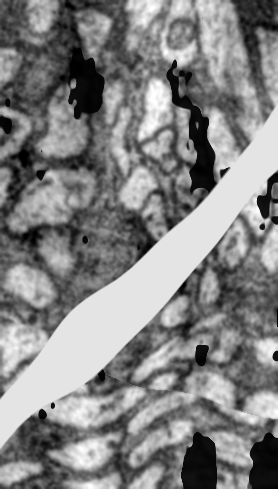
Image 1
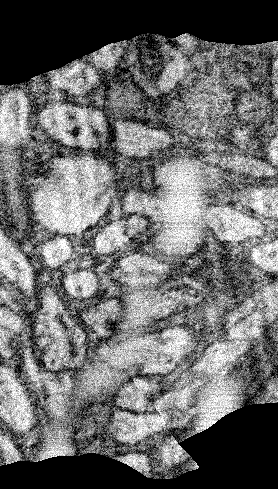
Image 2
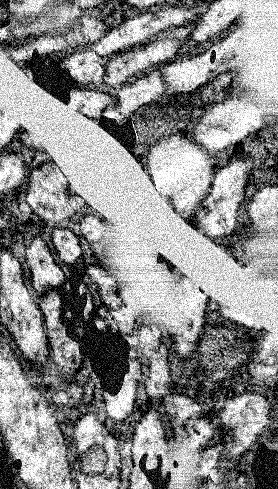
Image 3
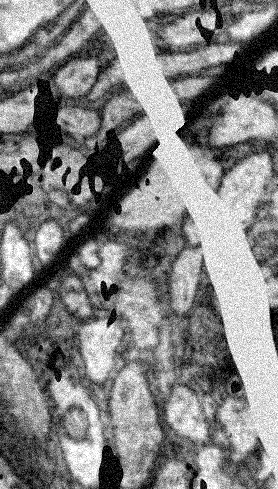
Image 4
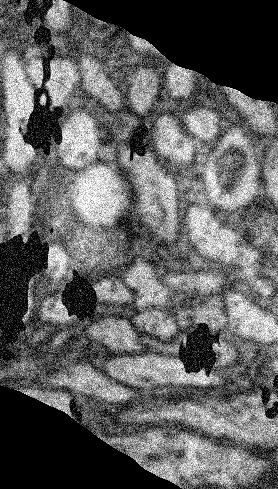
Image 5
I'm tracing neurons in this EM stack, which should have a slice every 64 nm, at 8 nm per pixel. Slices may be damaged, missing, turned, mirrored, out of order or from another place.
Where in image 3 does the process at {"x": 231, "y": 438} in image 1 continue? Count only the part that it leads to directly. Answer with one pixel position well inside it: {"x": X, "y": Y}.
{"x": 87, "y": 68}

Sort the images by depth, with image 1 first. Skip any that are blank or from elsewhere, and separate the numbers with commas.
1, 5, 3, 4, 2

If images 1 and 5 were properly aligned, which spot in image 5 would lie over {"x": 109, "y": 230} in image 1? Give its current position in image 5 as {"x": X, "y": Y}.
{"x": 115, "y": 255}

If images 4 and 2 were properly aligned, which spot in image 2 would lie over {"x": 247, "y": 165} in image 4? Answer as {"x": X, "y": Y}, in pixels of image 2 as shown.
{"x": 56, "y": 134}

